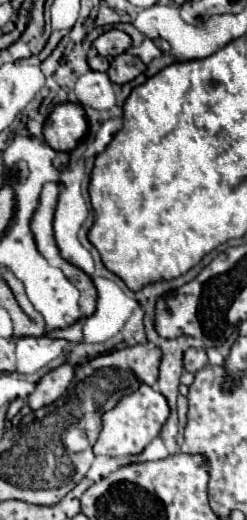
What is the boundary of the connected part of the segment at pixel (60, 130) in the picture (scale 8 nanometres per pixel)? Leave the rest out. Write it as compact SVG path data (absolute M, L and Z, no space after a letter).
M60 104L44 124L44 140L54 150L72 152L88 130L86 114L80 104Z

